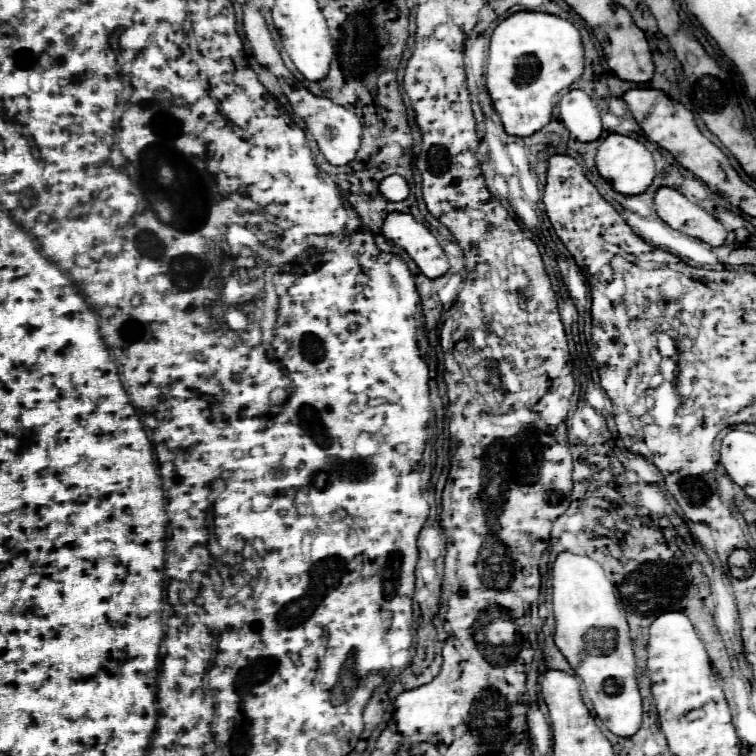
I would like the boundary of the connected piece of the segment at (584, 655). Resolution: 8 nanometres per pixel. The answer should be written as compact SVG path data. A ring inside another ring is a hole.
M562 552L552 566L552 590L556 618L554 642L558 650L564 654L574 674L582 678L604 726L616 736L634 736L642 726L642 698L638 692L632 638L626 614L602 566L588 556Z

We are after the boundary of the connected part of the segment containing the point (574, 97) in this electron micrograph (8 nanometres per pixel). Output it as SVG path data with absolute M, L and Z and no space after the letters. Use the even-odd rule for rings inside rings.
M582 90L566 92L558 108L564 126L578 142L594 142L600 138L602 134L600 110L586 92Z

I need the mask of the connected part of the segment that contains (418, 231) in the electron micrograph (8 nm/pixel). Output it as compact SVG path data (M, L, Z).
M402 212L390 214L384 220L382 234L398 250L406 252L426 278L436 280L448 272L448 258L438 240L424 224L416 222L414 216Z

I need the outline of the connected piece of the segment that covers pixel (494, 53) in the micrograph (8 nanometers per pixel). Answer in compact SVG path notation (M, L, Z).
M516 12L502 20L492 32L486 88L506 134L526 138L542 130L552 118L556 96L568 90L582 70L580 32L568 20L544 12Z

